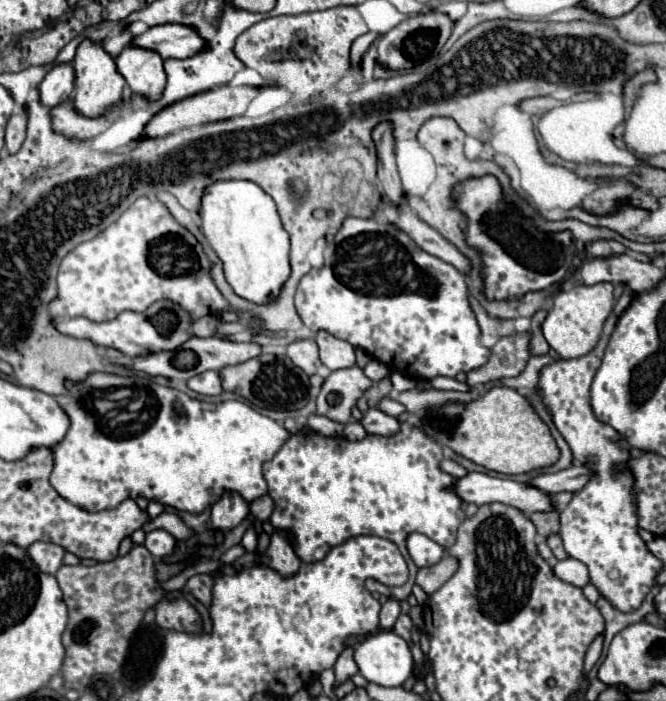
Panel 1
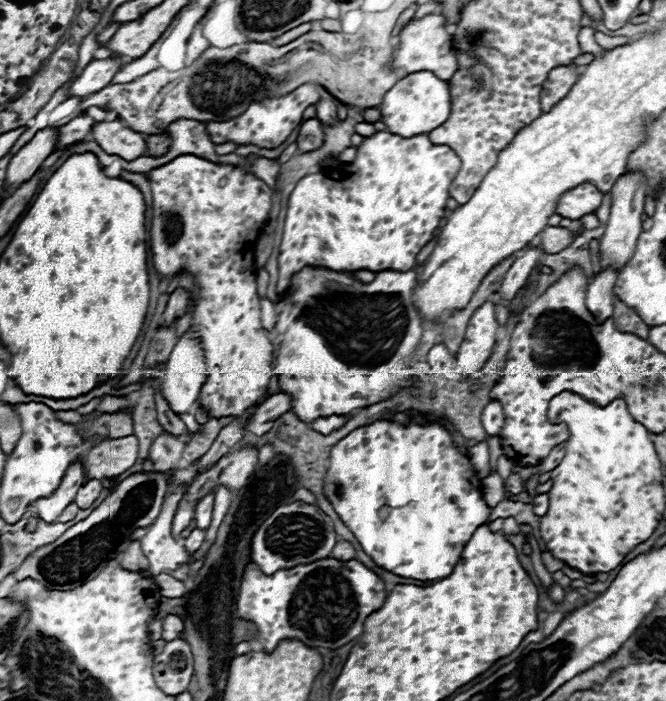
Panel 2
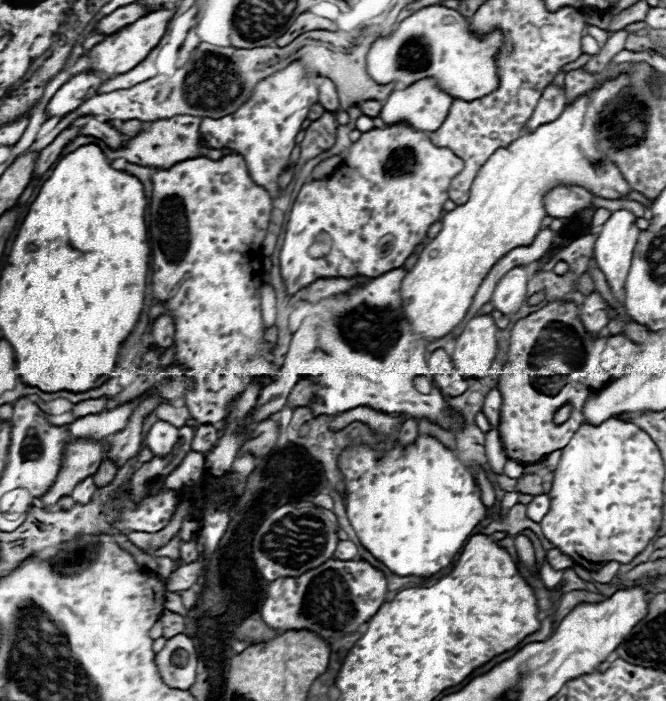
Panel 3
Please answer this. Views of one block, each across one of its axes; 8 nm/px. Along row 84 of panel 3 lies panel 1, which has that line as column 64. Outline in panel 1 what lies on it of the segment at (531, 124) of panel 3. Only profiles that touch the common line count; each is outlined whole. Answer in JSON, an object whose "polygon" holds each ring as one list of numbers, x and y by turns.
{"polygon":[[34,542,28,546,28,552,34,564,38,564,42,572,50,572,50,574,54,574,62,566,62,558,66,554,62,546,52,544,52,542]]}

